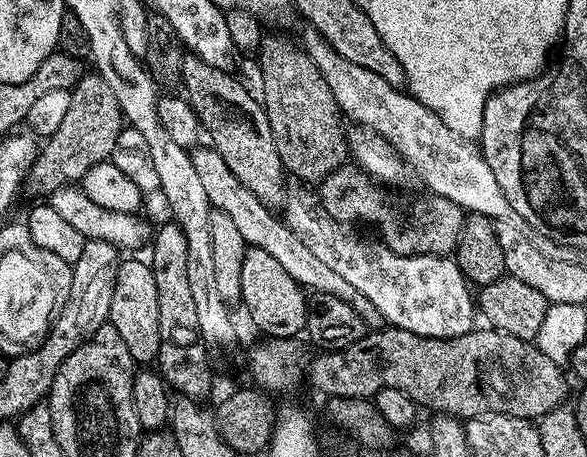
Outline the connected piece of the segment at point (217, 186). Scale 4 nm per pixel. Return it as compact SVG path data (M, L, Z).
M199 145L190 155L192 164L196 166L196 173L204 184L204 193L208 195L211 207L217 213L227 214L235 222L236 229L240 236L244 236L247 246L264 248L264 252L268 252L272 260L277 260L283 266L284 272L288 272L288 276L292 276L292 280L296 280L299 286L307 291L336 296L347 302L360 315L367 327L381 327L384 321L368 300L368 296L362 296L356 288L352 288L352 284L348 284L348 280L343 280L338 273L332 272L332 268L327 268L317 256L312 256L306 245L287 228L285 221L281 217L276 218L266 203L261 202L252 192L248 192L248 188L244 188L244 184L240 184L240 180L232 176L232 168L224 164L218 151L205 145Z

